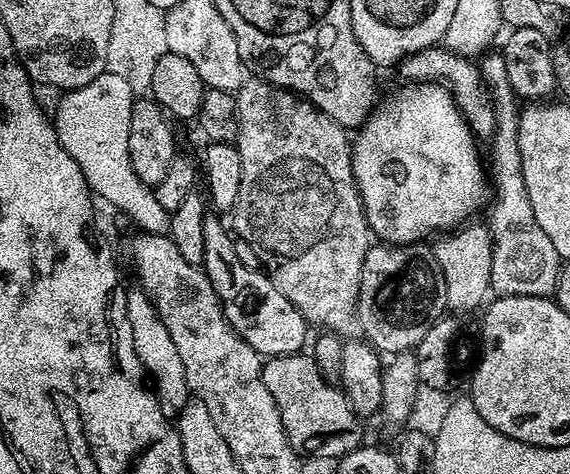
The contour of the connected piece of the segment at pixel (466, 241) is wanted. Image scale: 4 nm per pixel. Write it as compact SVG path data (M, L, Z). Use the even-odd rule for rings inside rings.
M467 223L448 232L434 242L435 258L445 275L445 299L447 309L456 314L482 310L492 296L491 276L493 275L493 243L491 231L486 224Z

